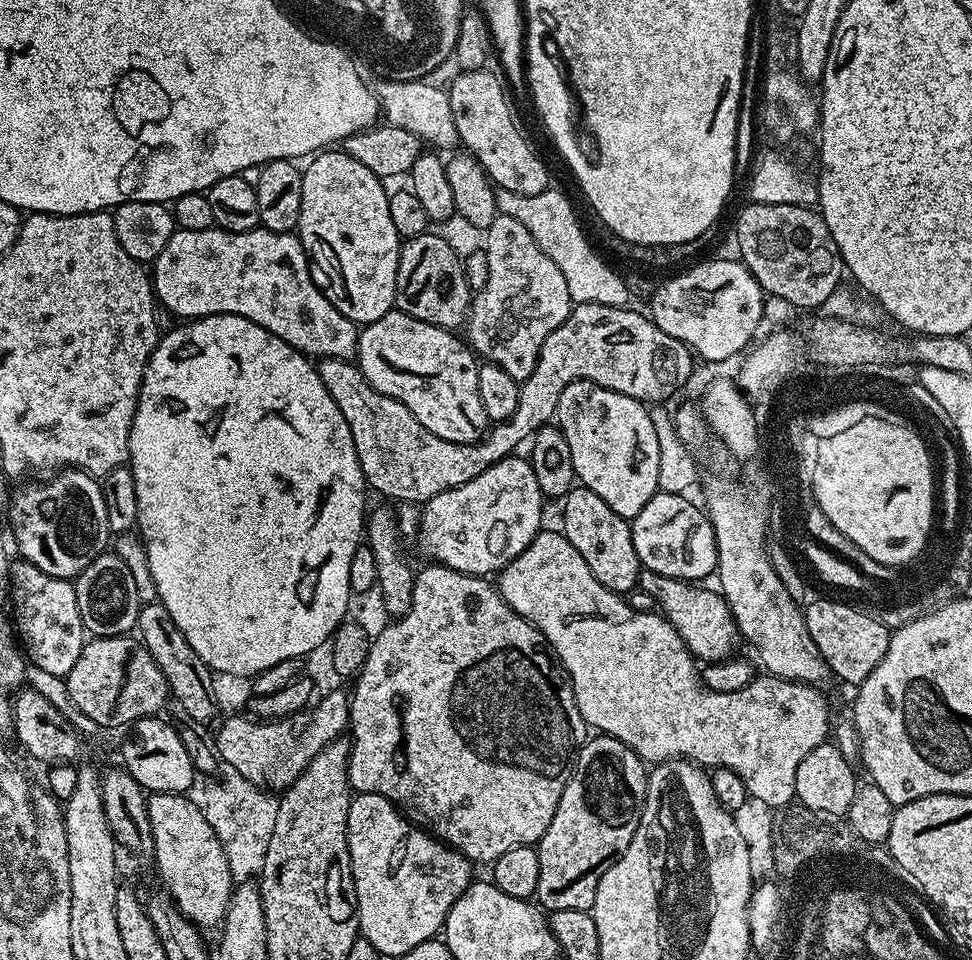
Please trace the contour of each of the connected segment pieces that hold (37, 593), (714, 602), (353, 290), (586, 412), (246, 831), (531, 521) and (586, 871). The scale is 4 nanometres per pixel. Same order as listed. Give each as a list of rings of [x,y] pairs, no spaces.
[[[23,558],[11,561],[8,578],[10,616],[14,621],[14,631],[19,643],[30,657],[30,663],[38,666],[38,670],[47,670],[55,676],[67,677],[70,666],[78,662],[84,632],[75,583],[72,580],[54,578]]]
[[[641,569],[637,585],[640,590],[644,589],[659,602],[661,606],[658,606],[665,619],[675,626],[684,644],[699,661],[721,661],[731,655],[734,640],[738,640],[740,635],[736,623],[733,622],[732,611],[717,591],[706,590],[704,586],[682,580],[666,578],[648,569]]]
[[[324,150],[313,155],[307,161],[308,169],[305,167],[302,172],[302,210],[300,211],[300,223],[298,225],[298,235],[300,244],[308,259],[314,265],[314,279],[321,289],[326,290],[328,301],[336,307],[346,318],[350,318],[357,326],[363,326],[382,318],[386,313],[393,311],[396,303],[396,283],[398,282],[398,262],[400,261],[400,245],[402,237],[398,230],[394,230],[394,222],[390,219],[390,195],[389,189],[384,189],[385,181],[379,176],[375,176],[362,162],[354,162],[343,150]]]
[[[579,380],[562,390],[555,419],[562,434],[566,434],[566,442],[570,442],[577,481],[594,490],[614,514],[625,518],[637,516],[659,486],[658,437],[649,409],[626,394]]]
[[[230,772],[227,775],[226,780],[220,784],[202,786],[200,782],[195,783],[190,798],[202,810],[203,816],[210,823],[215,836],[219,838],[223,846],[223,852],[226,854],[227,866],[230,867],[233,883],[246,884],[251,883],[265,866],[268,840],[274,832],[275,819],[277,818],[280,803],[275,795],[264,791],[261,787],[253,785],[240,774]]]
[[[513,454],[482,470],[478,478],[470,478],[470,482],[446,490],[423,505],[418,529],[420,548],[429,556],[429,561],[471,576],[491,577],[518,558],[518,554],[522,554],[522,550],[526,550],[542,531],[540,519],[544,516],[544,503],[546,497],[538,486],[538,478],[534,478],[531,459],[524,457],[523,460],[520,454]]]
[[[603,734],[593,735],[576,753],[572,775],[566,782],[566,790],[562,790],[558,810],[554,810],[554,818],[550,826],[546,826],[546,834],[542,834],[542,838],[535,845],[538,854],[538,886],[535,899],[541,909],[549,913],[558,910],[591,912],[594,894],[598,890],[602,874],[606,874],[606,870],[610,870],[616,859],[628,849],[634,838],[634,830],[638,830],[644,813],[647,789],[648,772],[645,761],[618,738]]]

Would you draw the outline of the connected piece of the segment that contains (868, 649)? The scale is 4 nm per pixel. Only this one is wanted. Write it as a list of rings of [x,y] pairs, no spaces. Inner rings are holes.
[[[816,600],[809,608],[803,609],[806,630],[810,630],[810,638],[814,638],[814,646],[828,663],[829,673],[851,686],[858,686],[882,662],[888,649],[890,629],[875,615],[859,612],[840,600]]]

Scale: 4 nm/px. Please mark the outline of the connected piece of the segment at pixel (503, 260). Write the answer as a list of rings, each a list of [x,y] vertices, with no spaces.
[[[497,214],[483,236],[482,251],[488,263],[486,286],[473,295],[466,340],[477,357],[497,364],[510,378],[522,382],[534,374],[542,342],[566,322],[574,302],[570,290],[566,290],[562,270],[542,254],[538,242],[530,238],[530,230],[518,218]]]

